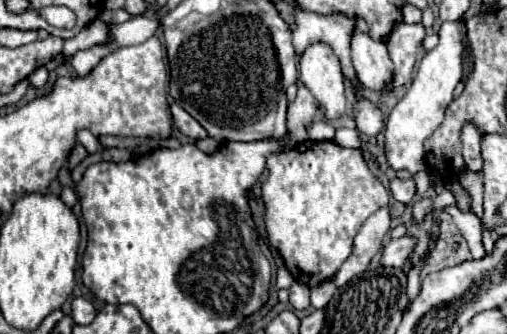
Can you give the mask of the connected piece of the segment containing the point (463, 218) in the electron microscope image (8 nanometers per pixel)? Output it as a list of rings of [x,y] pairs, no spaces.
[[[455,204],[453,206],[445,206],[443,208],[447,214],[451,214],[455,226],[461,230],[463,238],[469,244],[471,250],[471,258],[481,258],[485,254],[483,248],[483,236],[481,236],[481,220],[473,210],[459,210]]]

